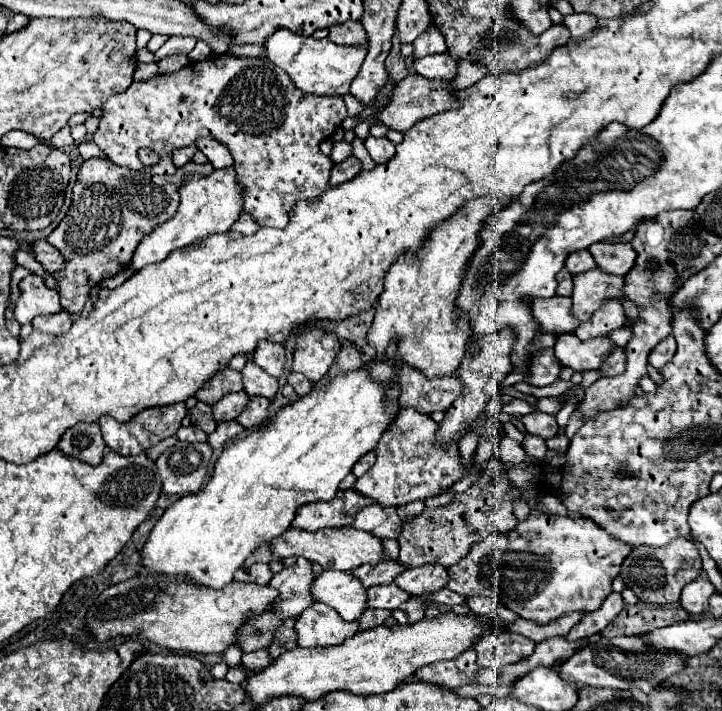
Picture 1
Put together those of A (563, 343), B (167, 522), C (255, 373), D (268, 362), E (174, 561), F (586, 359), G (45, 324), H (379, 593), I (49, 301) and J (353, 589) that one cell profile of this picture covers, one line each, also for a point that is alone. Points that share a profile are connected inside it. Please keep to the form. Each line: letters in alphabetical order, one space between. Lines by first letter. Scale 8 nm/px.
A F
B E
C
D
G
H
I
J

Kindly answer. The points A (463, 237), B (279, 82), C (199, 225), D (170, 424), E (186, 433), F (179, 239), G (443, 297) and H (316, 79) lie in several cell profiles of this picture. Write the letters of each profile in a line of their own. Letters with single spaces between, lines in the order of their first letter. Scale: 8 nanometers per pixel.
A G
B
C F
D
E
H

